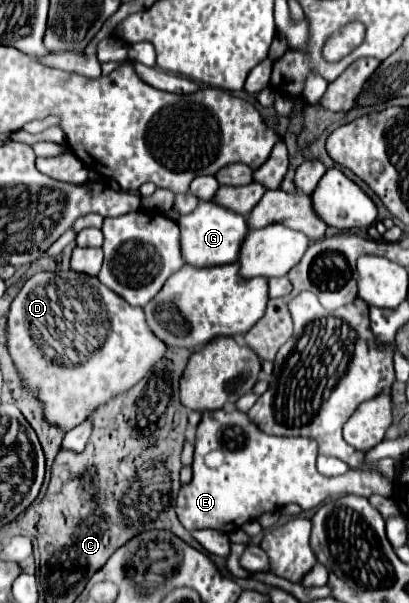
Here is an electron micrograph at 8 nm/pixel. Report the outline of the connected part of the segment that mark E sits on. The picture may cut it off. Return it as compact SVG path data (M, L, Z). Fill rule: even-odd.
M237 409L205 411L197 427L193 479L179 491L177 517L189 531L217 529L221 533L235 533L243 523L255 521L263 513L273 513L287 503L297 503L301 509L313 509L329 497L347 493L361 497L391 497L393 493L393 481L379 477L375 469L353 469L339 477L325 477L315 469L315 459L317 443L309 437L267 435ZM211 449L221 449L225 453L225 463L217 469L205 465L205 455Z

